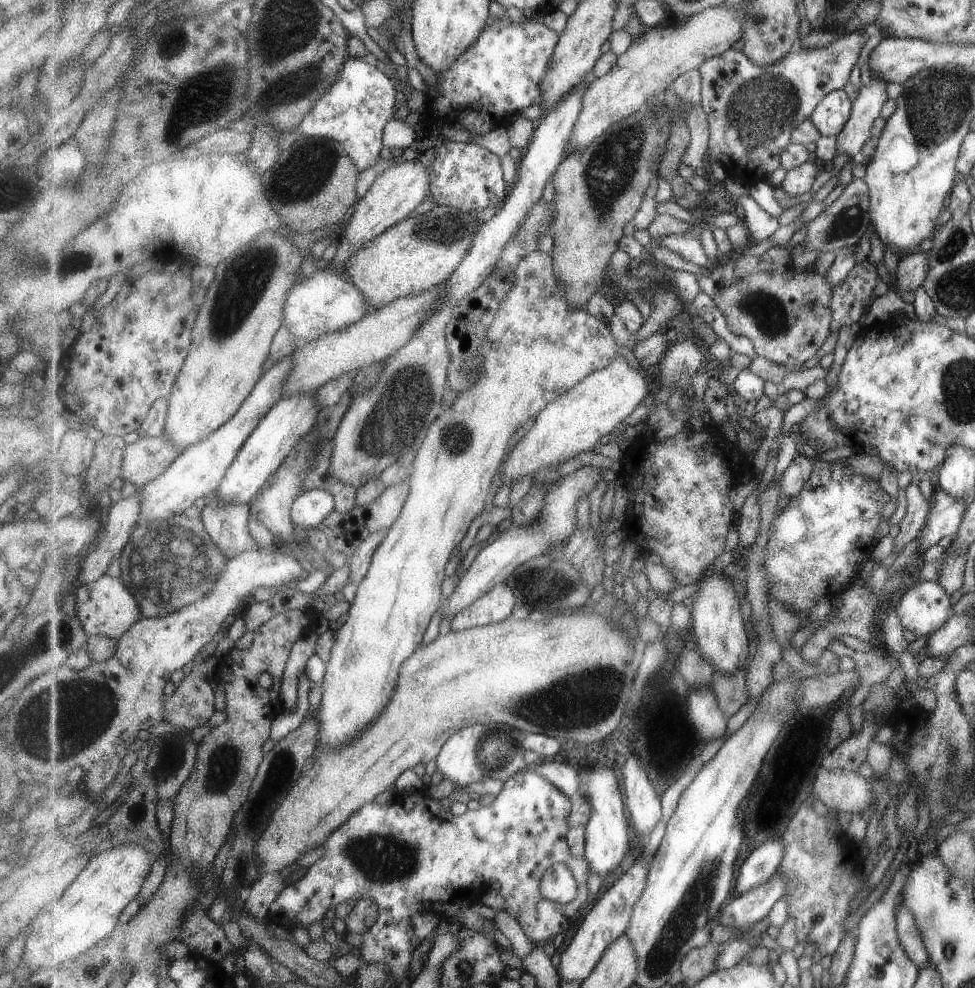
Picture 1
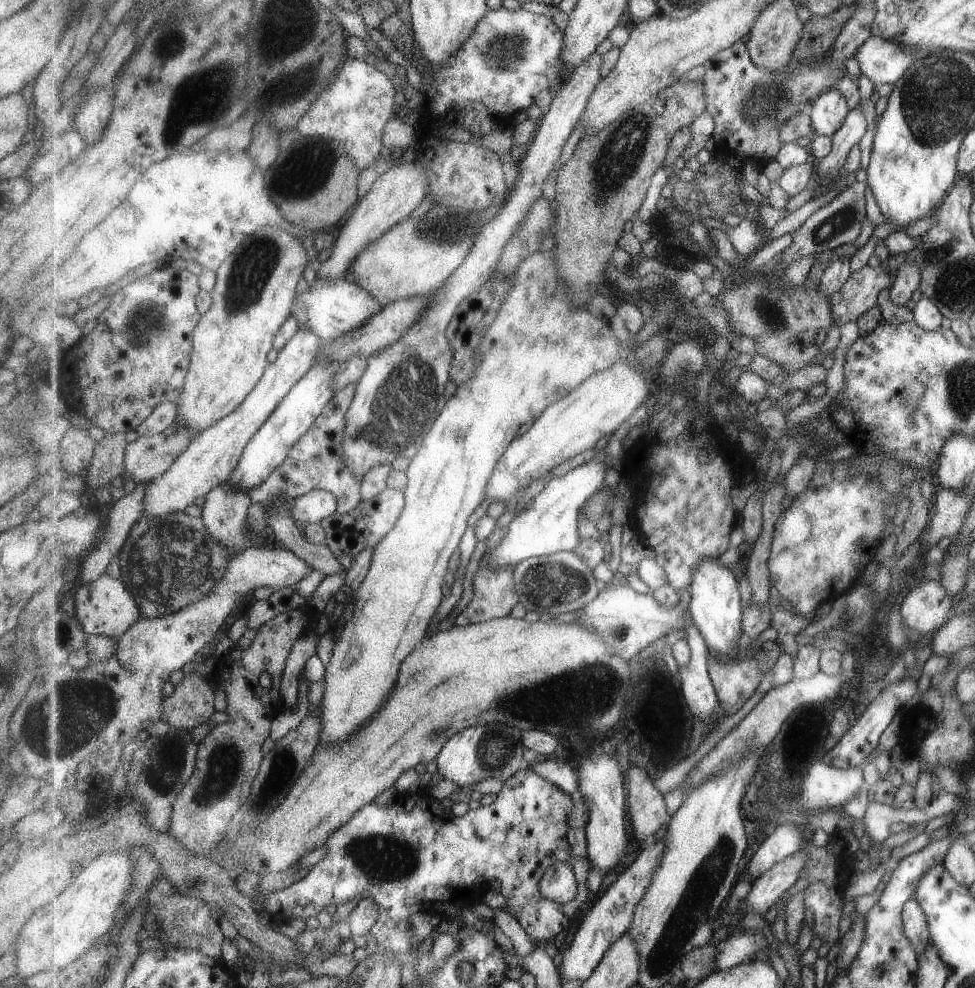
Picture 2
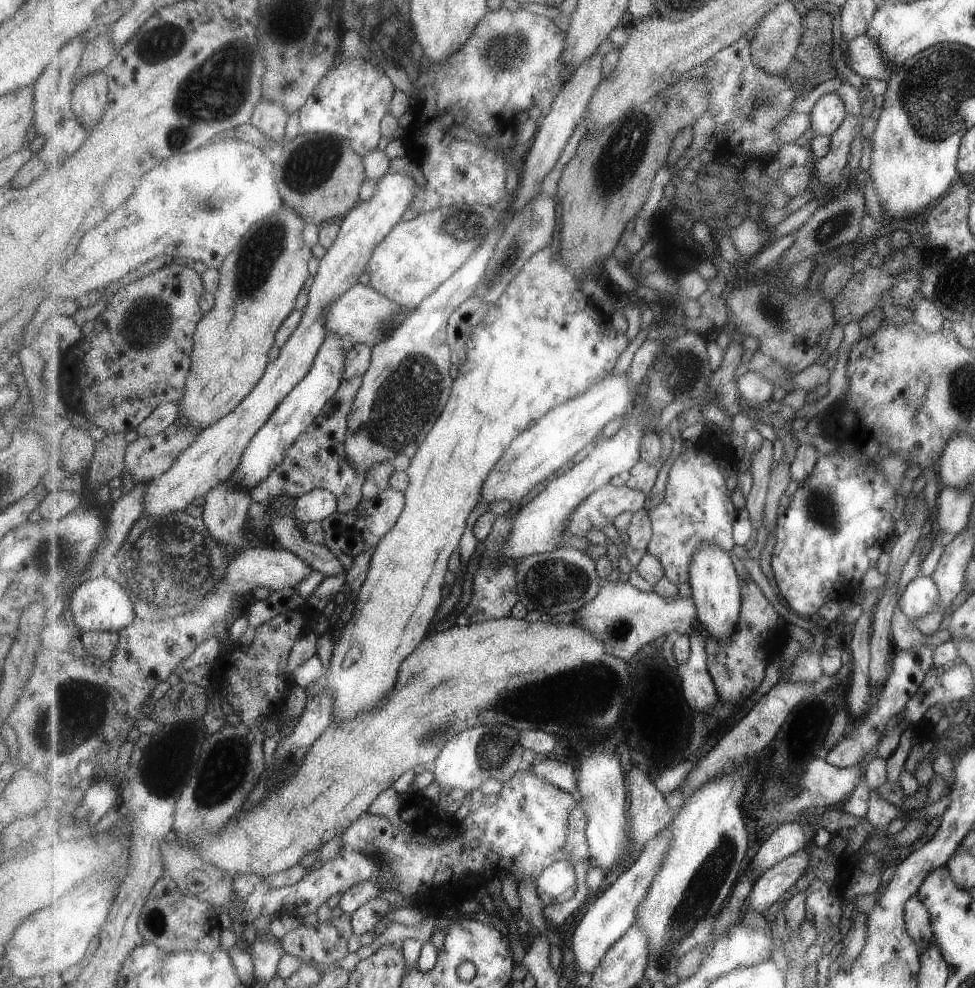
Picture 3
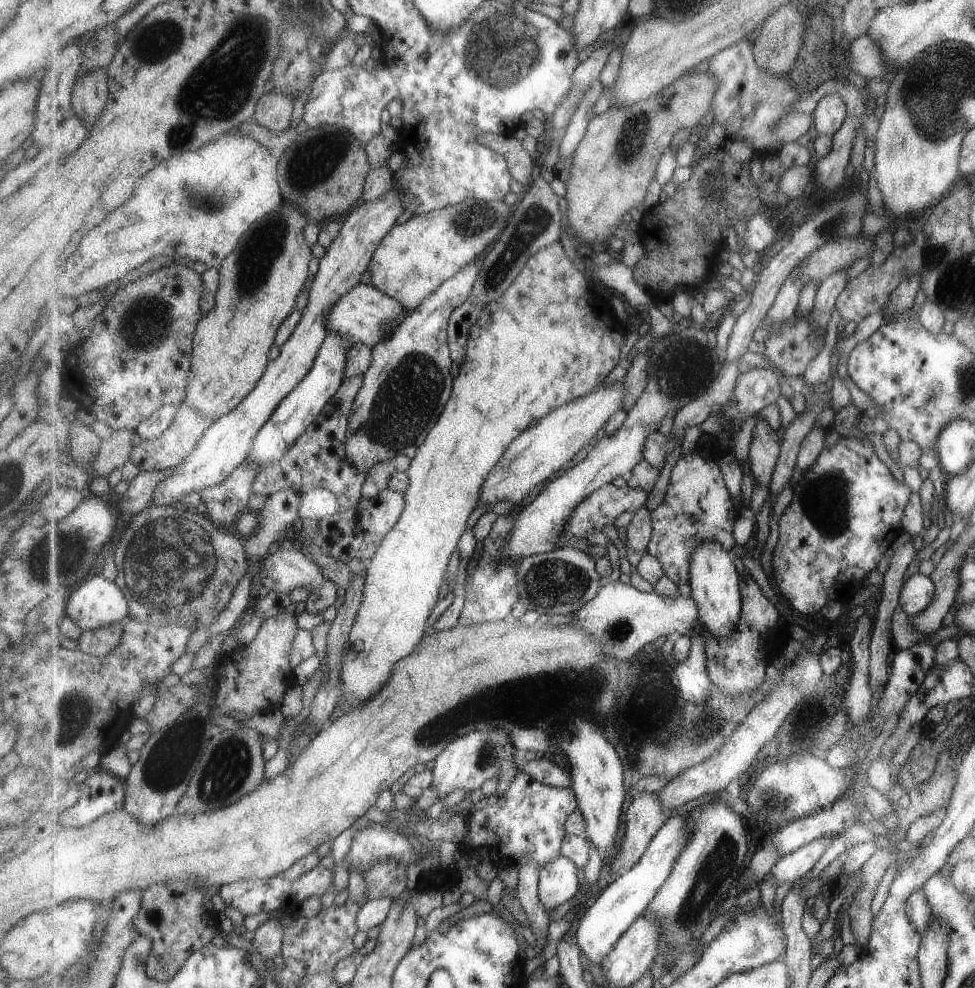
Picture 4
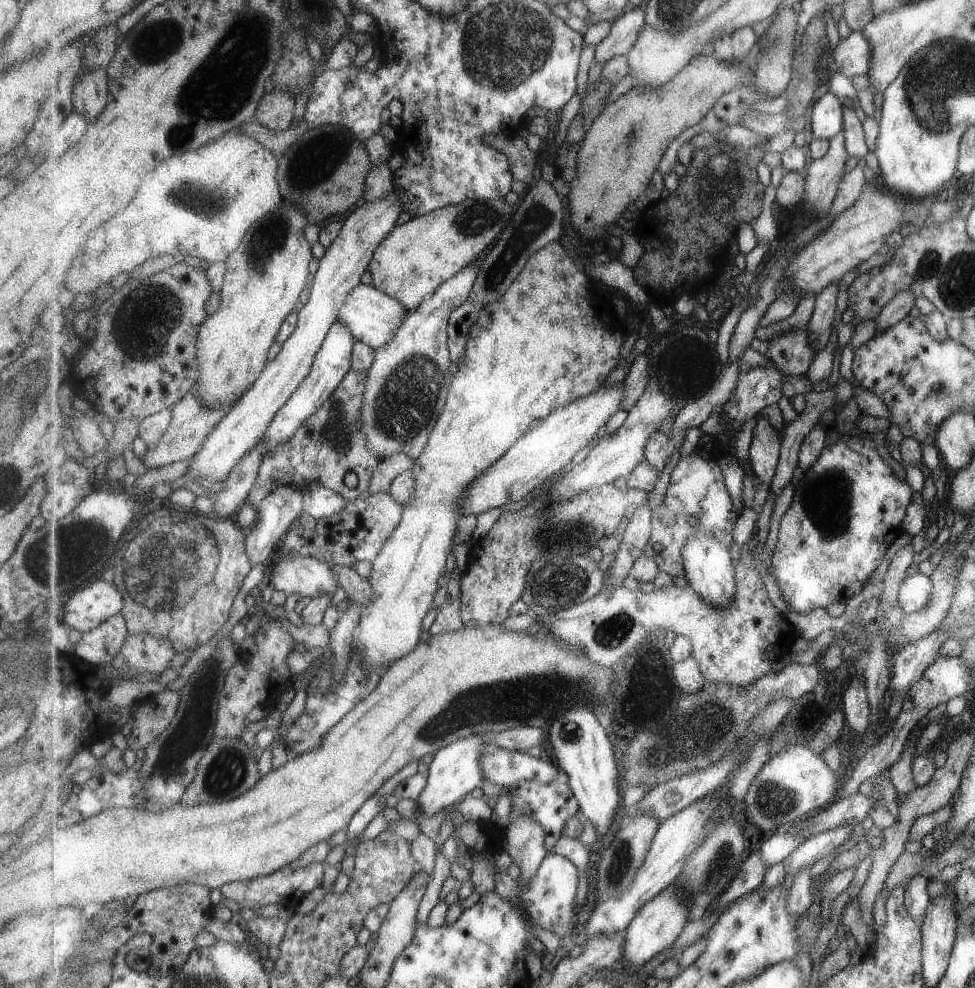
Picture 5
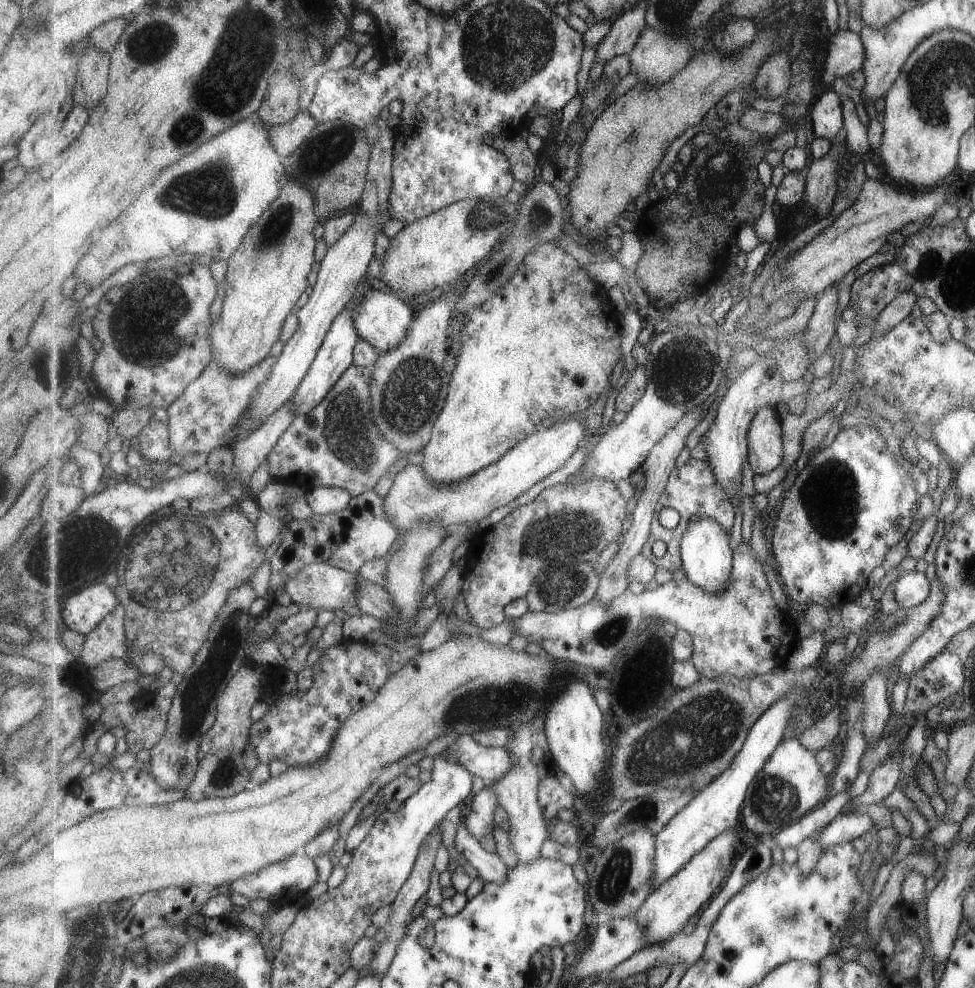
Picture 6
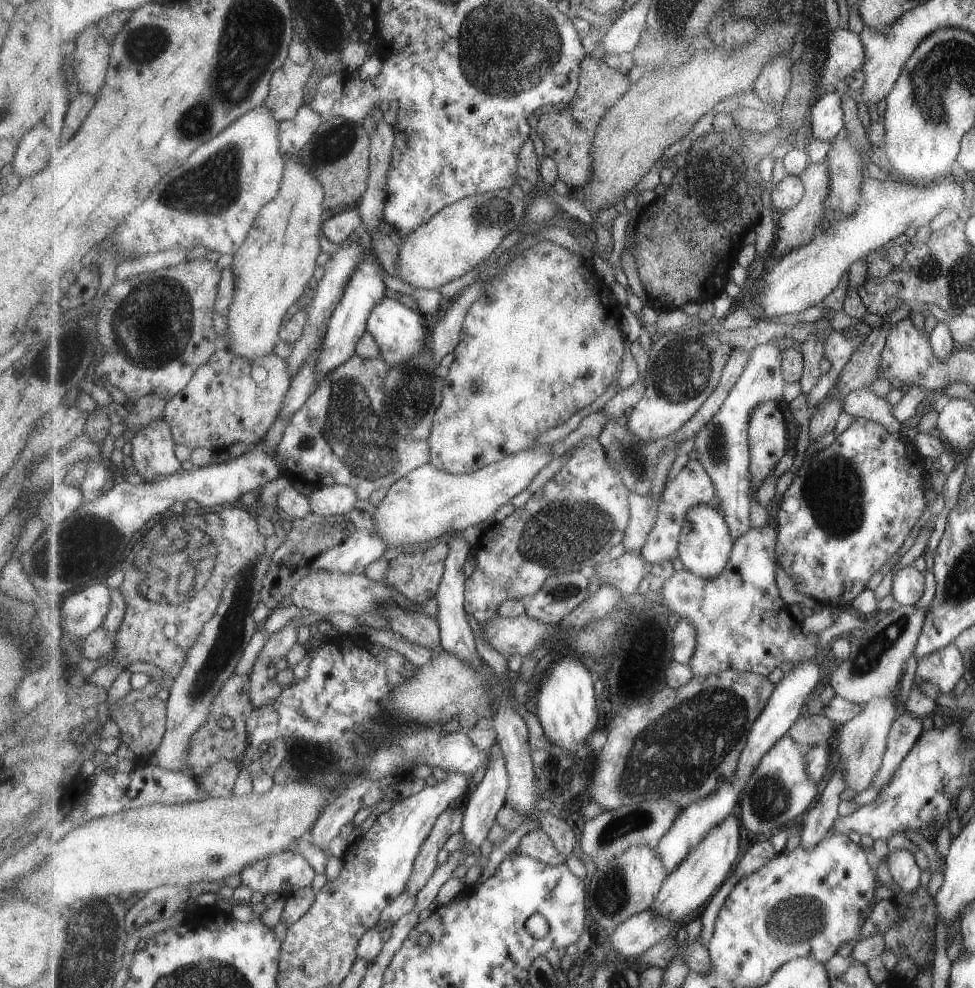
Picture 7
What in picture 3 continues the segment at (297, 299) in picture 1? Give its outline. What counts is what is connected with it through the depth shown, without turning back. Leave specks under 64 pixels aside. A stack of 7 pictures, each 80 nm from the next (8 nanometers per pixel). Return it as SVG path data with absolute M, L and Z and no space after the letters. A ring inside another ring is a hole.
M357 283L344 292L330 308L325 311L326 328L329 333L341 335L346 344L357 342L374 347L397 328L395 319L400 314L400 304L389 300L371 285Z

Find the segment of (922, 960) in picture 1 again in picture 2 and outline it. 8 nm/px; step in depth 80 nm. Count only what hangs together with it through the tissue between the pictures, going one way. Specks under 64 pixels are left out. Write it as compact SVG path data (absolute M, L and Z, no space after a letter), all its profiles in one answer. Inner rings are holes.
M909 898L900 912L900 917L904 927L904 935L908 937L918 955L923 952L925 947L929 946L930 942L922 908L912 898Z

